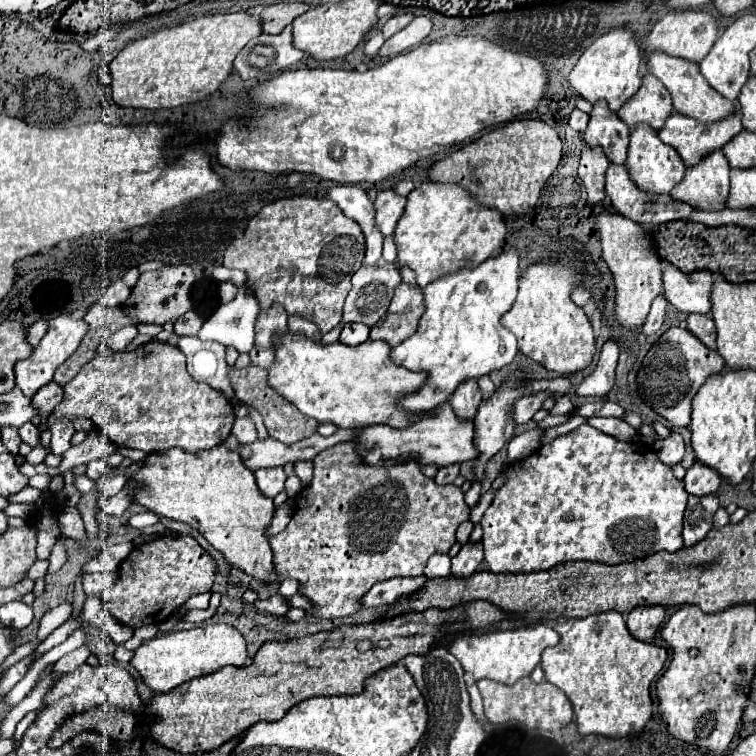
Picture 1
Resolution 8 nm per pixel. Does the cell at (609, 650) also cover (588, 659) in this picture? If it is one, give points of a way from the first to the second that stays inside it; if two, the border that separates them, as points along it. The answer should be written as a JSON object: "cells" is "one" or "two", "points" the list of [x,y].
{"cells":"one","points":[[598,653]]}

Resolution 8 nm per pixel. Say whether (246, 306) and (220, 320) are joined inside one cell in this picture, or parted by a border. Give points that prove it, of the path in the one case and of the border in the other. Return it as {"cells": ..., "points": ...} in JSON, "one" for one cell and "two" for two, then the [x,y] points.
{"cells":"one","points":[[233,310]]}

